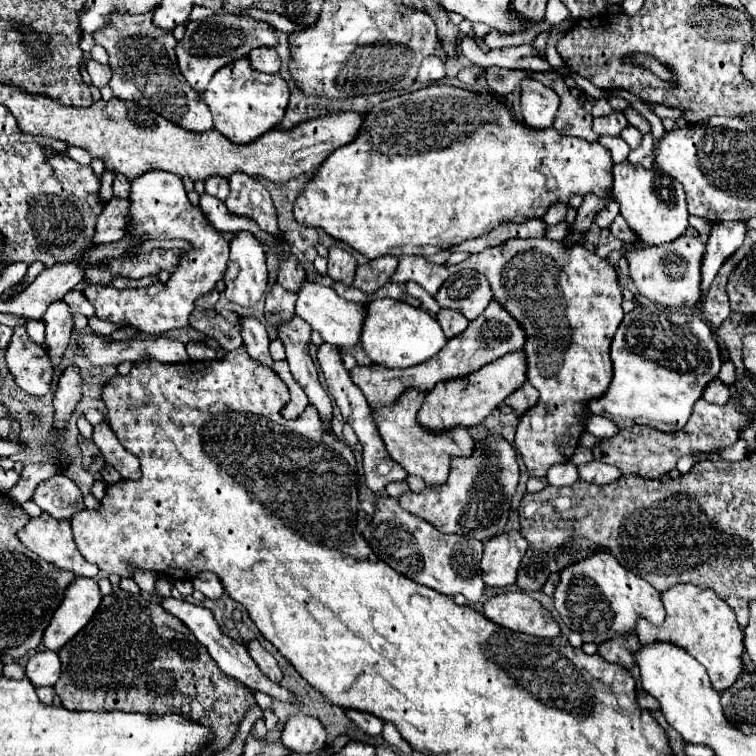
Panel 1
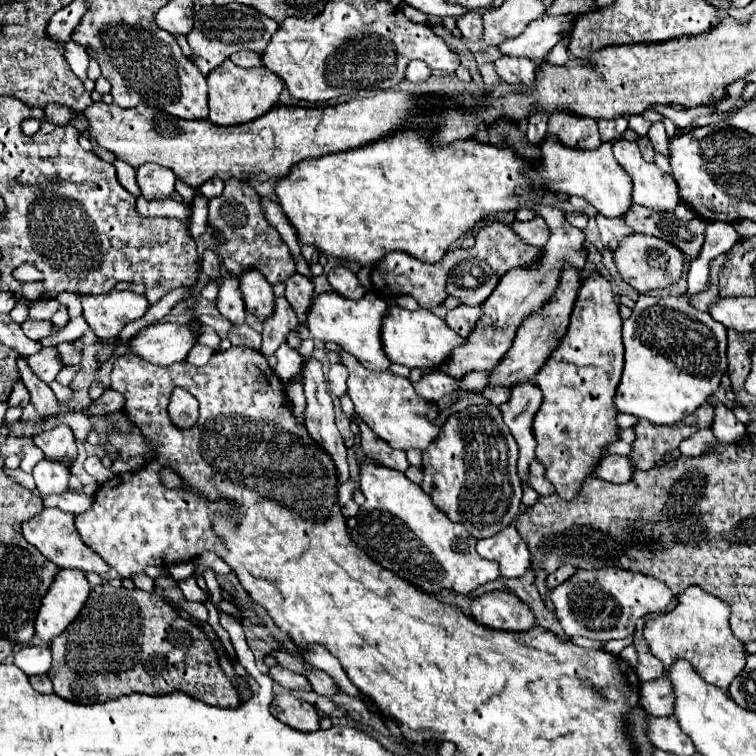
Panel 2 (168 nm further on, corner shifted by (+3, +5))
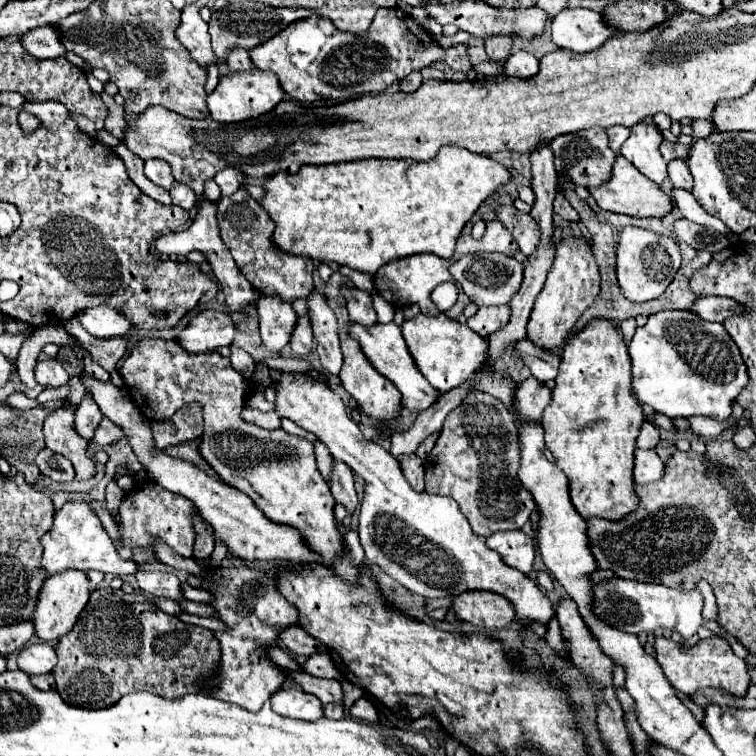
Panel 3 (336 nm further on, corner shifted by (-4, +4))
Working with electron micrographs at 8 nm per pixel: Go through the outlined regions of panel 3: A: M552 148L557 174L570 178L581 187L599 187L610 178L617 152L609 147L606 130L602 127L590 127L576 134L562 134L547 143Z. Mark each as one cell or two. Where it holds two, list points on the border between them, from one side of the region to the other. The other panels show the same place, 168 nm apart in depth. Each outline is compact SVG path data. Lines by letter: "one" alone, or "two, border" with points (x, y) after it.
A: one

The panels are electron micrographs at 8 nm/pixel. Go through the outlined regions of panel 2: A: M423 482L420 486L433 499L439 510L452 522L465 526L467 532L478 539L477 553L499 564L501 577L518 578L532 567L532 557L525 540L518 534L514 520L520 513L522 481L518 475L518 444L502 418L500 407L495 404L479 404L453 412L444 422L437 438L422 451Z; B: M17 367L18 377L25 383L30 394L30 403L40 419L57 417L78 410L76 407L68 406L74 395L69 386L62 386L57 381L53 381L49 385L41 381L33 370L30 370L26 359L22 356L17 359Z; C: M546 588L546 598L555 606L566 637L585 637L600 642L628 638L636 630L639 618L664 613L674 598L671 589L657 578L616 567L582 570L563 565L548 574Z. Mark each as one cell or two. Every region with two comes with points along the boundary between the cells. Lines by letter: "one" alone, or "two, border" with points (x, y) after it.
A: two, border (512, 524), (507, 525), (492, 535), (478, 539)
B: two, border (49, 385), (48, 387), (54, 396), (62, 404), (67, 405)
C: two, border (578, 569), (563, 581), (548, 591)

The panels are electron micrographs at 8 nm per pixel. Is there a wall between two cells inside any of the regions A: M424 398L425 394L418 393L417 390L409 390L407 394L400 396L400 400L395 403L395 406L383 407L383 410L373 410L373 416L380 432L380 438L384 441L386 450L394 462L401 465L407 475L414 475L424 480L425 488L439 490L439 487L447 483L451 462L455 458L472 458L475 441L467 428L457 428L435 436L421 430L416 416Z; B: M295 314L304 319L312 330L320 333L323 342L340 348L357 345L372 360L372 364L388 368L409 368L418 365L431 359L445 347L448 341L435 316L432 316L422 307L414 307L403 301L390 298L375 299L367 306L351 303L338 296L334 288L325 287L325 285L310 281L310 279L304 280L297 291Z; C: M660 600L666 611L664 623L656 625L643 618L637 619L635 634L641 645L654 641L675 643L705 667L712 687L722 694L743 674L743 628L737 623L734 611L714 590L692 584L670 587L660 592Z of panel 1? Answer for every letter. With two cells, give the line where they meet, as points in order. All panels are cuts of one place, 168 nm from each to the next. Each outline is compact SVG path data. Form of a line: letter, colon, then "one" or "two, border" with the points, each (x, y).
A: one
B: two, border (365, 306), (361, 326), (358, 345)
C: one

